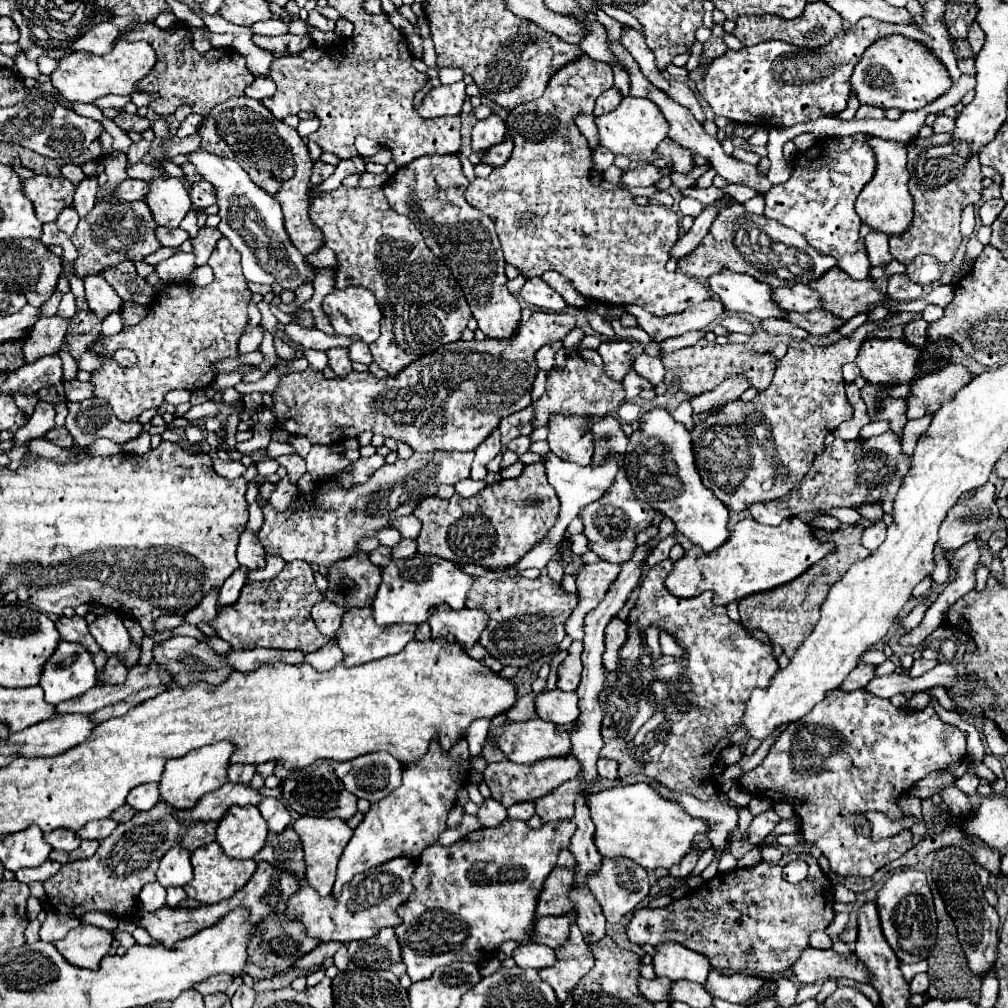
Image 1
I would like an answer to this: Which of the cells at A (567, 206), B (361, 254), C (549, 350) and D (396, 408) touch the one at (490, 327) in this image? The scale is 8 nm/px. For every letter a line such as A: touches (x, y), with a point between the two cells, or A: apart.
A: touches (489, 219)
B: touches (430, 249)
C: apart
D: touches (506, 338)

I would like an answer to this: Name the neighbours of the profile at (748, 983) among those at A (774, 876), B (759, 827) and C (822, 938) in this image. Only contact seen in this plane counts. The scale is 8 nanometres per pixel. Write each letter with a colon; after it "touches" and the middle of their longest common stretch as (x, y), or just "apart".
A: touches (733, 972)
B: apart
C: apart

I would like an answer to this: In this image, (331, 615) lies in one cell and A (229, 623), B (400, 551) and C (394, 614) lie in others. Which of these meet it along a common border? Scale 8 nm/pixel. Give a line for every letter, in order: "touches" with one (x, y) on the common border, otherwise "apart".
A: touches (315, 622)
B: apart
C: apart

